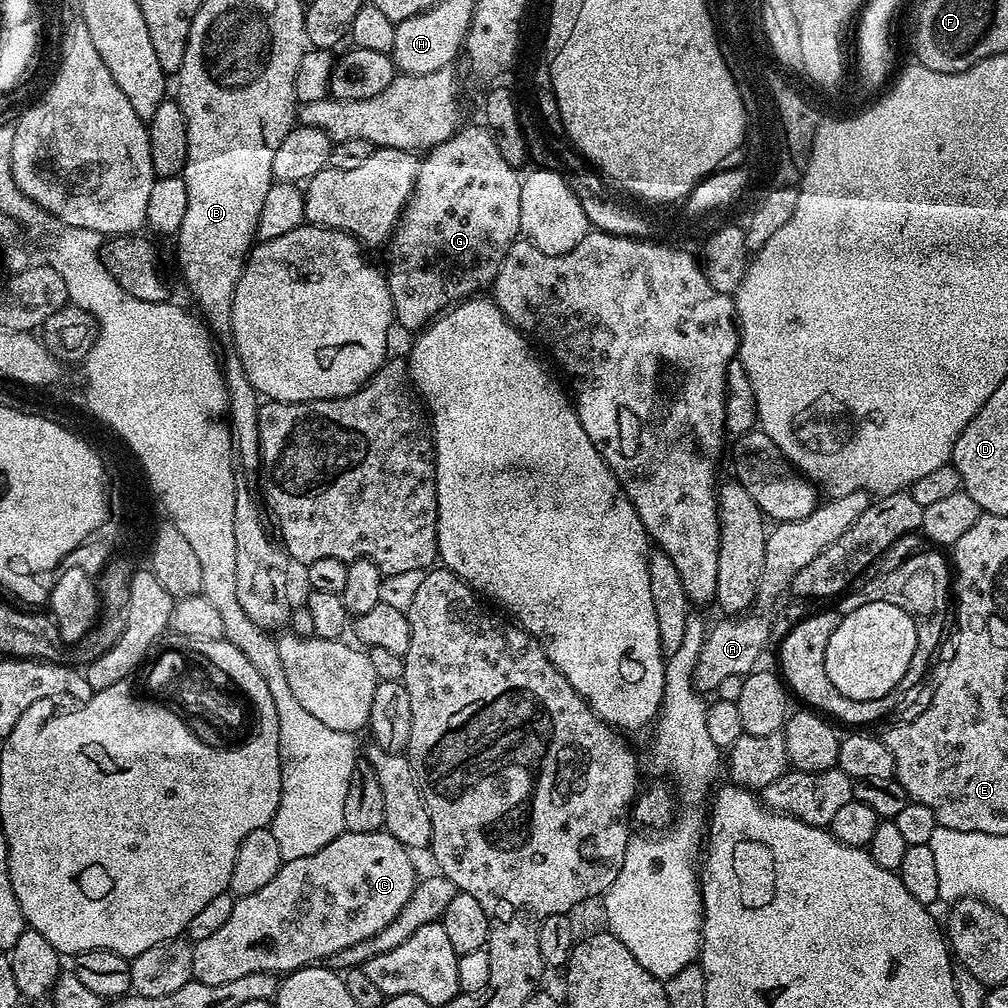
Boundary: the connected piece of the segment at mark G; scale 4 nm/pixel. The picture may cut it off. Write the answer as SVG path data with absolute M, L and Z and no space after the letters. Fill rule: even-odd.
M477 126L477 128L461 127L449 140L437 144L425 156L428 157L419 161L416 169L416 183L410 198L406 202L404 211L400 214L400 221L396 223L396 230L390 237L392 253L388 256L388 272L386 271L395 323L399 327L401 324L406 331L412 332L411 334L419 333L427 328L437 316L451 308L453 304L483 293L491 285L492 281L496 279L500 263L505 254L507 254L508 248L511 244L515 244L520 236L520 203L522 202L520 182L522 176L517 169L510 166L510 162L505 162L502 159L502 154L498 154L498 146L494 146L494 138L489 134L487 128L483 126Z

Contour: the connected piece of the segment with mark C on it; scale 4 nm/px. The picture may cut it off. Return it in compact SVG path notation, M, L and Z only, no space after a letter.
M345 830L313 856L285 860L278 874L274 874L273 880L266 882L258 894L246 894L236 900L229 920L216 933L192 944L192 979L206 982L206 986L218 986L255 972L287 974L296 968L327 961L335 952L346 950L346 946L354 946L354 942L362 942L378 934L378 930L390 926L390 922L398 918L402 906L406 906L417 886L418 875L412 865L412 856L413 853L389 832Z

